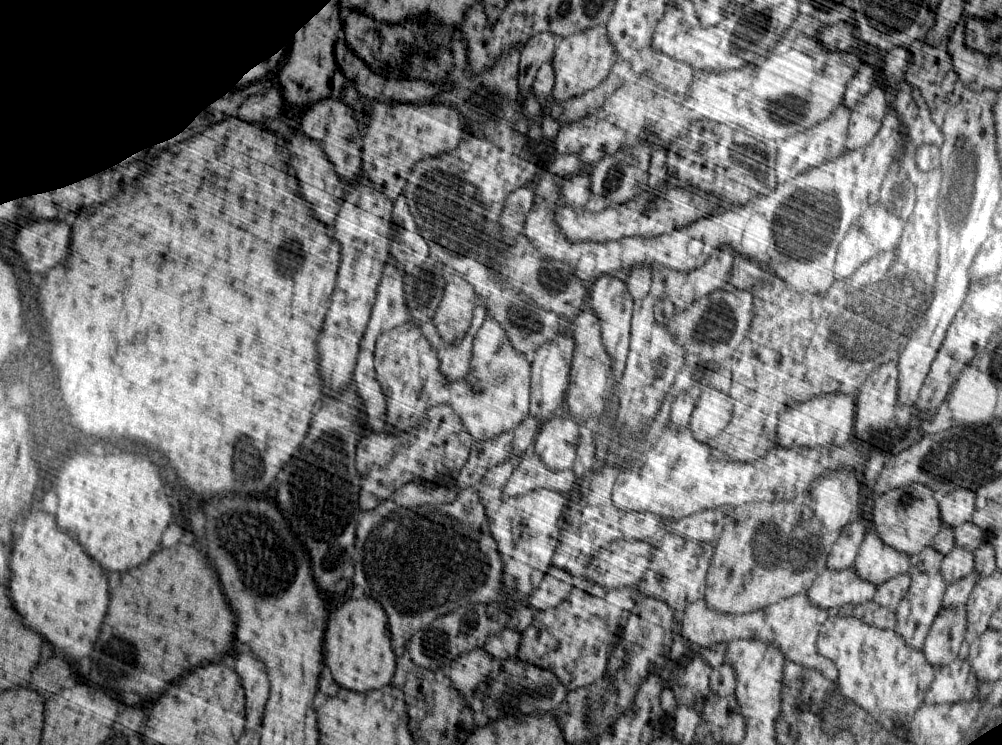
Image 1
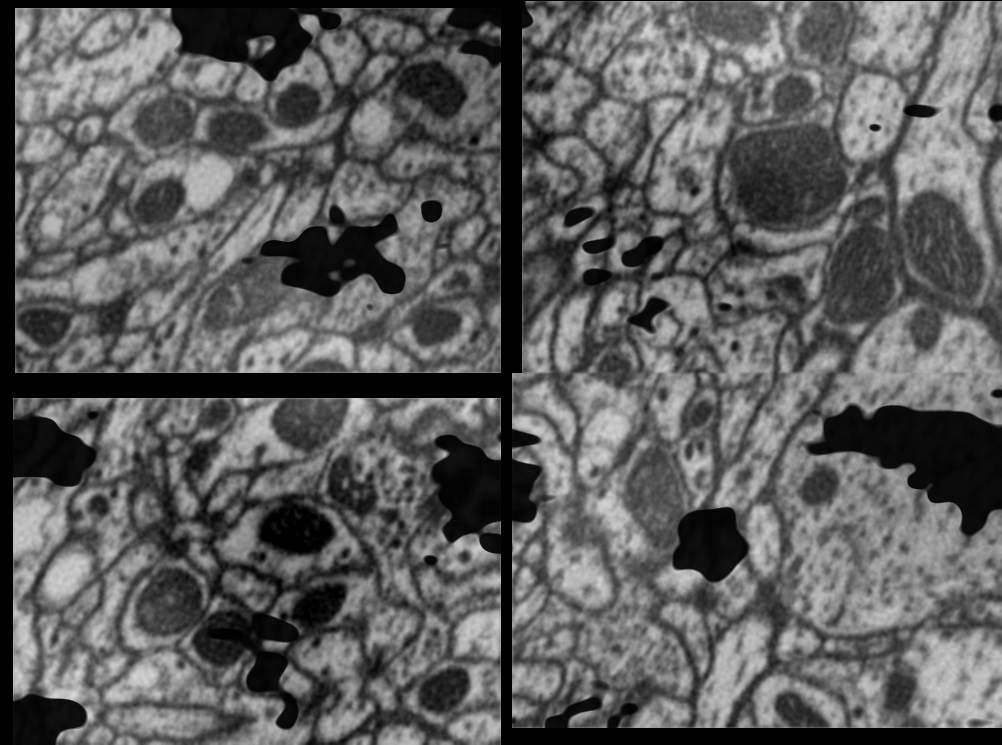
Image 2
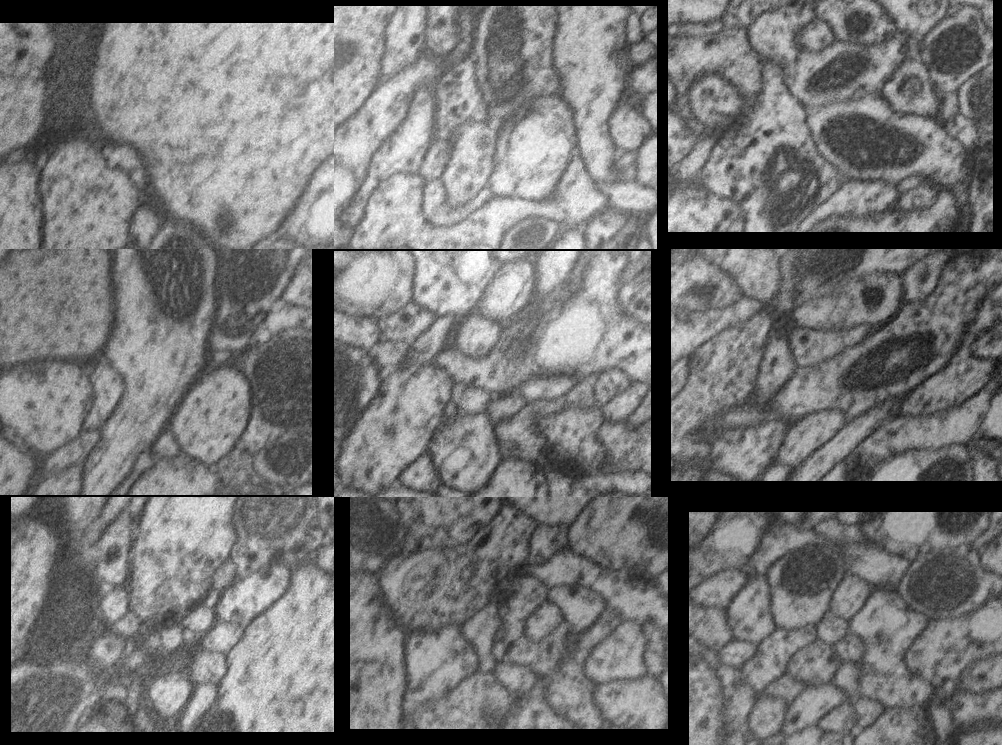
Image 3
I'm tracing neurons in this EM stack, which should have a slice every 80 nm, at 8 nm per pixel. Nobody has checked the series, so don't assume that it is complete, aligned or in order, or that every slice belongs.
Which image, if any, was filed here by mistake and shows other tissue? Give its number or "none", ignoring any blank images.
none

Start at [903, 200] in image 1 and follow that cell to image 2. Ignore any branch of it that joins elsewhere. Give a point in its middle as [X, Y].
[218, 410]

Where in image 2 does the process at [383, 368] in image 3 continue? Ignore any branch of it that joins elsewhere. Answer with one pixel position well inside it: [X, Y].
[706, 224]

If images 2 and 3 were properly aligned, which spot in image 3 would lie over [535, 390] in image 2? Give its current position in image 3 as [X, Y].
[602, 206]

